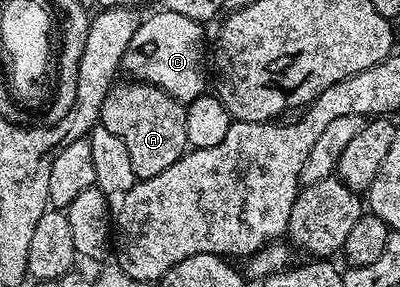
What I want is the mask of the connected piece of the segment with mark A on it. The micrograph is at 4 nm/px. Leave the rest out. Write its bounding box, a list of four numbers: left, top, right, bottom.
[100,79,187,179]

